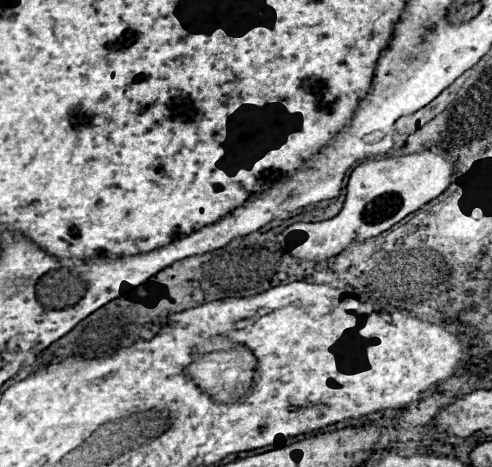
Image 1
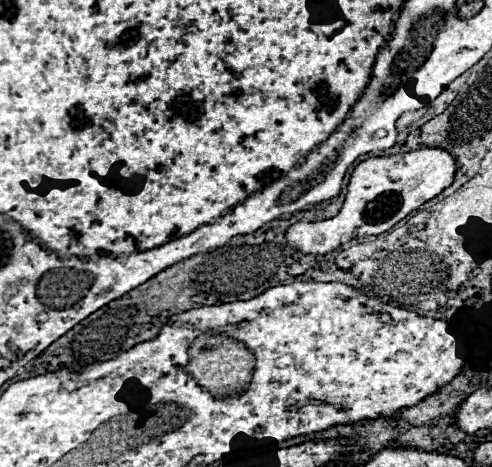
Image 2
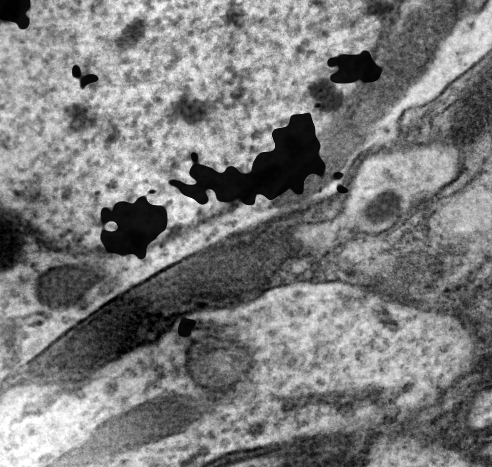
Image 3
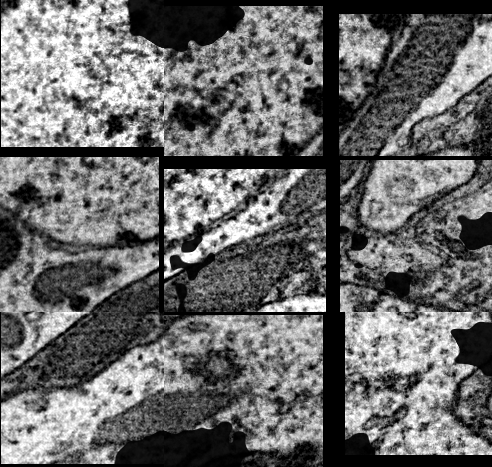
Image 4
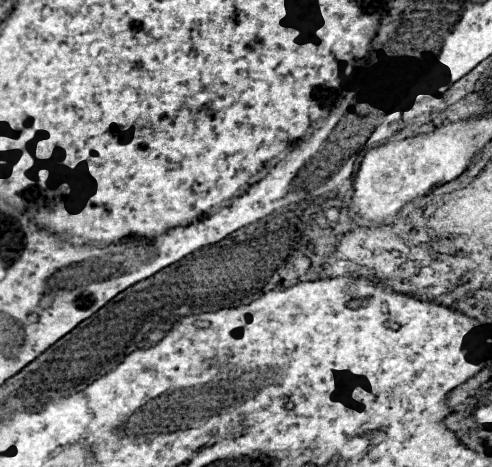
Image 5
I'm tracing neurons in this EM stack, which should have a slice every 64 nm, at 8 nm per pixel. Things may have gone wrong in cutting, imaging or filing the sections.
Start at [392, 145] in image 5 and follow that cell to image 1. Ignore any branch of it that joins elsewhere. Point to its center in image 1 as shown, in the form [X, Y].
[379, 194]

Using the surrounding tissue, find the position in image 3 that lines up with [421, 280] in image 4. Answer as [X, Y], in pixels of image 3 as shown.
[410, 276]

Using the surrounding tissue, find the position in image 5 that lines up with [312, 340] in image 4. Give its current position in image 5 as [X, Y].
[317, 337]

